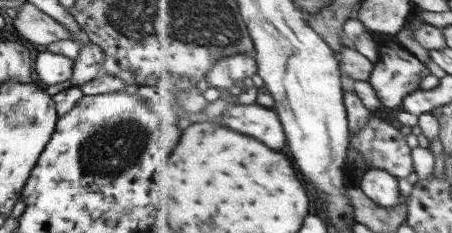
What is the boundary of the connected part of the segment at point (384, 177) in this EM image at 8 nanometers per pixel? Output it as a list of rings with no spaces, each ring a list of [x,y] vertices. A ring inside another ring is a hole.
[[[369,169],[361,177],[360,188],[381,207],[397,207],[402,202],[399,181],[391,172]]]

